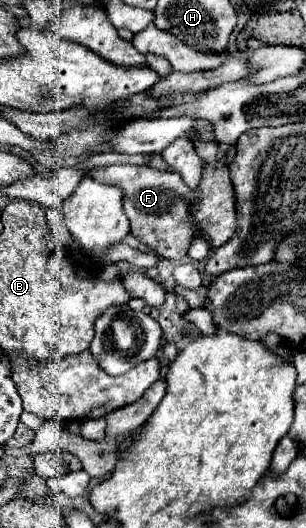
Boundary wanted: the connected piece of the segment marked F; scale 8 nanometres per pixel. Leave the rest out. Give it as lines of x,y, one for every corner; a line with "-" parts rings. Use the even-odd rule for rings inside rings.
222,162
208,164
202,174
200,188
192,192
180,174
174,172
158,172
146,166
134,164
114,164
104,168
92,168
84,172
84,176
92,176
100,184
112,184
122,188
124,192
124,212
130,220
130,232
142,240
148,248
152,248
158,256
180,262
194,238
194,222
210,242
212,248
220,248
226,244
236,232
236,204
234,190
228,178
228,166

